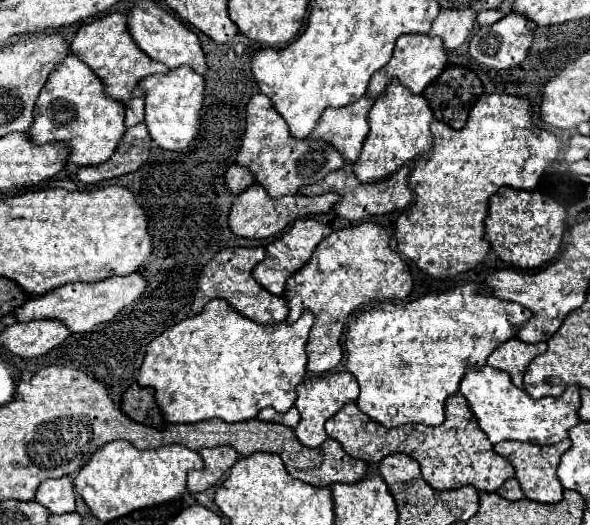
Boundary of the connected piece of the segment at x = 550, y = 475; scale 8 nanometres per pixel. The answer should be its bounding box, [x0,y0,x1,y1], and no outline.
[494,440,570,504]

